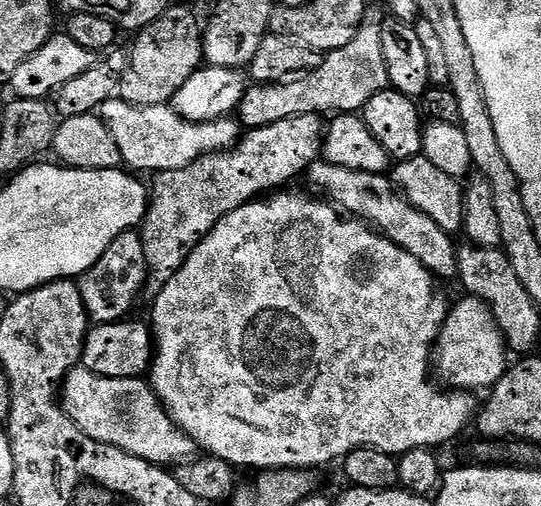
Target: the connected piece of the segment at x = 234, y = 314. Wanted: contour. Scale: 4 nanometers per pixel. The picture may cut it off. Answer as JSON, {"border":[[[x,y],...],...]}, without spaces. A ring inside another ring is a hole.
{"border":[[[291,191],[272,192],[262,199],[250,201],[248,205],[237,207],[237,211],[225,215],[225,219],[218,221],[213,227],[213,231],[209,231],[209,235],[205,235],[198,247],[188,255],[183,266],[173,275],[173,279],[169,279],[169,283],[165,283],[165,287],[161,292],[154,294],[153,301],[155,301],[155,306],[151,309],[151,317],[149,316],[149,324],[153,330],[153,360],[149,368],[149,384],[152,392],[155,393],[160,404],[163,405],[164,412],[171,417],[171,421],[175,426],[185,435],[189,435],[189,439],[194,441],[204,454],[216,457],[222,461],[228,461],[230,465],[236,467],[244,465],[247,469],[255,469],[254,471],[262,471],[264,469],[314,470],[316,468],[315,465],[327,465],[330,461],[335,460],[335,462],[338,462],[355,449],[376,449],[377,451],[385,451],[392,455],[398,455],[408,453],[414,449],[431,449],[432,447],[436,447],[435,445],[443,445],[446,441],[453,440],[466,425],[468,428],[472,424],[477,412],[477,401],[471,398],[474,396],[470,392],[444,391],[434,380],[431,382],[427,378],[427,369],[429,373],[429,362],[433,357],[435,338],[439,335],[439,328],[443,326],[443,318],[446,317],[448,311],[448,306],[446,304],[443,305],[442,299],[435,297],[436,278],[431,276],[431,272],[425,266],[417,263],[417,259],[413,259],[413,255],[409,255],[409,251],[399,249],[390,239],[384,237],[382,233],[375,232],[370,225],[364,225],[358,219],[344,219],[341,216],[340,210],[334,204],[320,199],[310,192],[307,192],[308,194],[287,192]]]}

